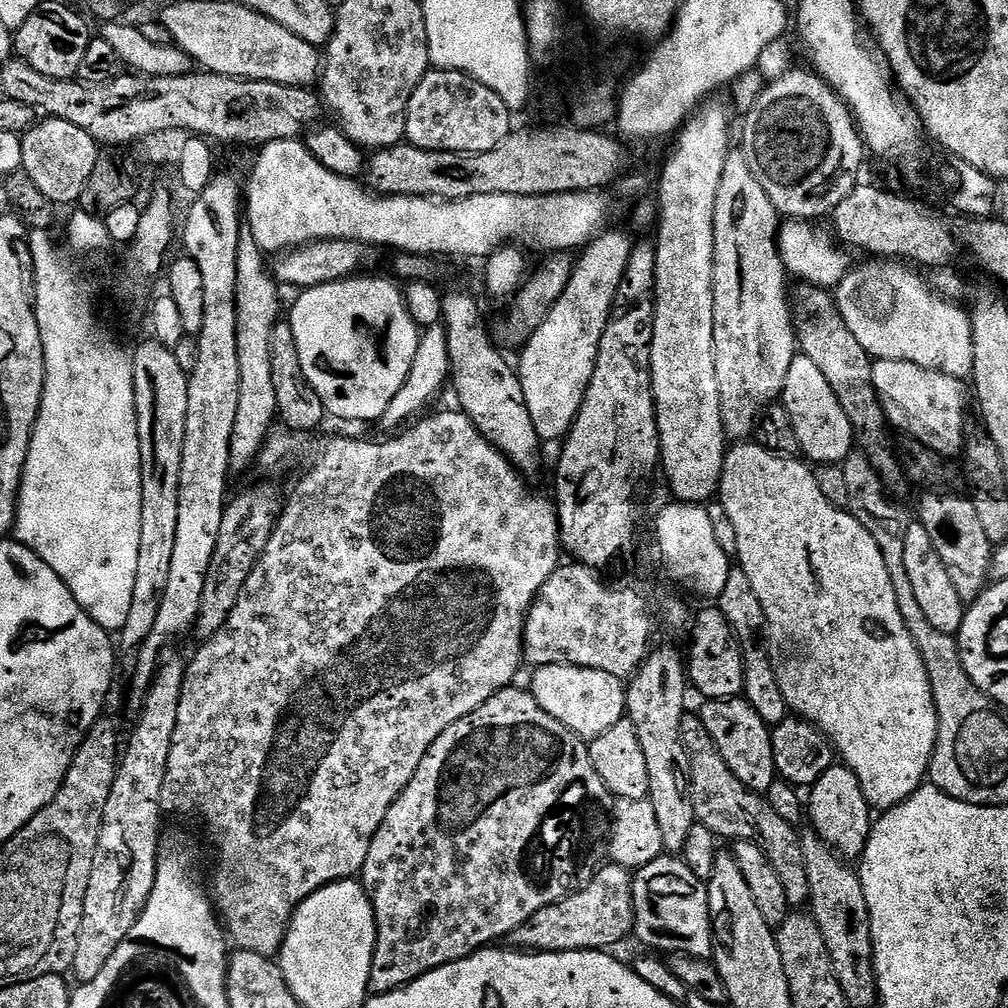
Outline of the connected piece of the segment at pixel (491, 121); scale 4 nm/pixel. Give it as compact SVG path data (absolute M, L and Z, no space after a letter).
M429 70L409 100L405 114L407 143L439 152L485 152L494 150L514 131L513 112L506 102L464 72Z

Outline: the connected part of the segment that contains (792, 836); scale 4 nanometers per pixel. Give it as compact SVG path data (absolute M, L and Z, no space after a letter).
M685 714L680 733L688 759L688 789L696 823L706 826L706 830L718 838L724 839L725 836L728 842L754 842L754 846L758 846L758 850L770 858L770 866L774 866L782 886L786 886L789 909L803 909L808 904L810 878L806 878L800 832L793 824L785 822L761 793L750 791L742 786L742 782L738 782L738 778L734 778L734 770L726 766L722 754L714 746L714 738L710 738L706 726L702 726L699 715Z

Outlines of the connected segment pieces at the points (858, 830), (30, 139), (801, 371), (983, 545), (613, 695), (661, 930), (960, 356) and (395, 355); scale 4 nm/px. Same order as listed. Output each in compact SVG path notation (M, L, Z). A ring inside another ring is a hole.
M843 762L833 763L826 774L812 784L806 796L806 816L812 819L811 831L817 832L838 855L845 858L863 856L868 836L872 832L874 812L862 794L858 778Z
M44 118L23 133L21 140L22 170L32 178L42 194L57 206L79 203L100 149L93 136L71 122Z
M798 354L794 362L790 362L782 403L788 411L788 421L792 423L799 451L804 451L813 465L840 464L853 451L854 433L850 418L846 418L846 410L842 410L838 398L834 398L830 382L826 382L826 377L818 371L814 362L810 362L810 358Z
M928 490L920 500L920 516L918 523L926 526L930 538L934 541L934 550L946 565L946 571L958 589L958 598L971 602L980 597L990 583L992 571L992 554L994 545L986 538L978 514L974 510L971 499L951 496L948 490Z
M555 664L545 668L536 668L533 674L531 694L562 726L566 726L575 736L585 741L593 740L598 734L610 730L614 722L625 719L626 688L617 676L606 674L602 670L575 668L569 664Z
M665 854L635 869L632 878L632 905L632 931L635 939L640 939L648 947L645 949L664 952L660 954L711 957L712 923L708 886L690 871L690 866L686 866L683 859Z
M868 258L865 264L849 267L848 273L841 278L839 284L834 289L836 297L836 305L840 311L842 322L846 322L846 326L850 326L850 334L854 334L854 338L858 338L858 343L862 346L862 350L866 350L869 356L876 360L897 360L898 362L914 362L914 366L922 366L926 370L934 370L942 374L950 374L954 378L967 381L972 374L974 366L974 344L972 342L972 317L967 311L964 312L959 308L959 303L953 302L951 299L945 298L939 292L930 287L927 279L923 280L919 276L919 271L913 270L911 267L905 266L900 262L893 262L888 258Z
M368 274L303 289L292 308L290 323L302 370L322 398L325 413L340 420L376 422L406 382L421 329L410 318L395 279L364 275Z

